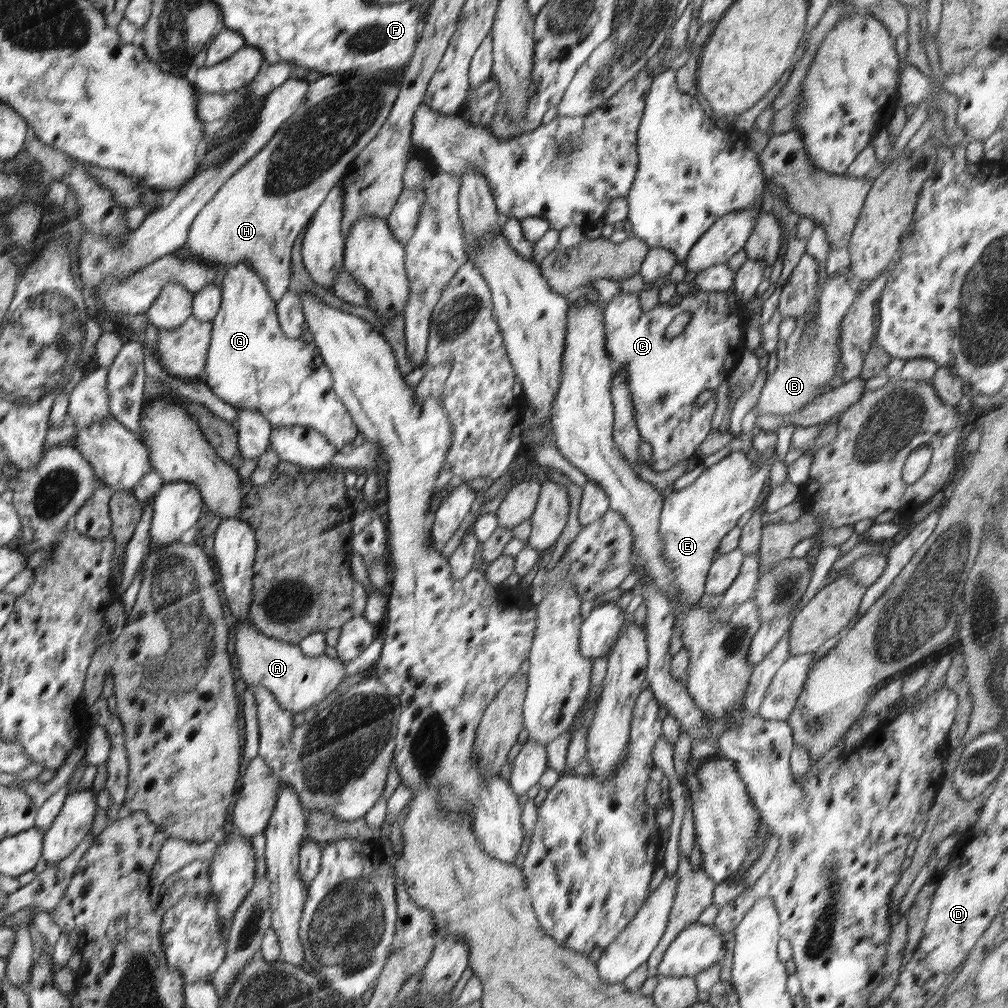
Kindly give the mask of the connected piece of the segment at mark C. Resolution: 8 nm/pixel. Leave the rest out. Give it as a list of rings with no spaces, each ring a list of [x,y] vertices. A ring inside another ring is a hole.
[[[731,286],[727,292],[698,289],[697,293],[687,294],[675,306],[659,304],[647,311],[640,306],[638,294],[620,292],[609,302],[604,302],[602,310],[612,378],[625,366],[639,435],[653,448],[648,466],[656,472],[668,470],[694,456],[698,446],[710,434],[716,398],[699,407],[694,405],[694,400],[705,390],[716,392],[748,350],[745,329],[749,317],[744,313],[745,306],[737,301]],[[682,312],[692,312],[690,322],[680,334],[666,338],[666,328]]]

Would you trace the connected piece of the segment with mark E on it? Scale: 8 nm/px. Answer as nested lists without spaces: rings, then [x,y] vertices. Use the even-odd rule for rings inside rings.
[[[774,445],[769,446],[763,452],[759,452],[759,457],[755,463],[744,451],[736,448],[730,454],[722,458],[716,464],[706,469],[688,487],[680,491],[673,491],[666,499],[659,516],[658,534],[663,546],[663,558],[673,562],[674,585],[678,591],[684,594],[682,606],[694,605],[697,598],[704,597],[705,579],[709,571],[710,558],[718,550],[720,540],[736,526],[738,519],[750,508],[755,509],[756,505],[762,500],[768,490],[771,464],[771,456],[775,454]]]

